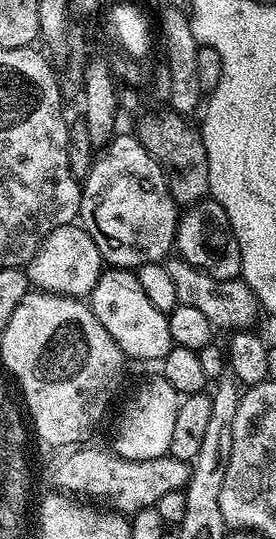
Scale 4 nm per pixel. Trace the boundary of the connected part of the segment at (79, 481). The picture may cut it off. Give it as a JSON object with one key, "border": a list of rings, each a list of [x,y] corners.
{"border":[[[84,445],[75,449],[67,462],[54,469],[56,483],[61,492],[69,496],[89,495],[92,499],[105,499],[111,510],[131,517],[143,507],[155,507],[162,497],[171,491],[183,491],[188,486],[189,464],[178,461],[178,457],[167,454],[154,457],[150,461],[123,459],[111,450],[99,451],[93,445]]]}

